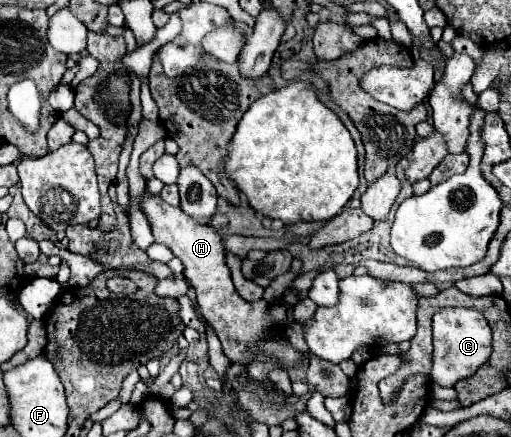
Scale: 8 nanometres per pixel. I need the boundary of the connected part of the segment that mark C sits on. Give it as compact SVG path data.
M444 308L434 314L434 352L432 352L432 372L430 382L442 388L454 386L458 380L472 376L480 366L484 366L492 354L492 332L486 318L472 308Z

